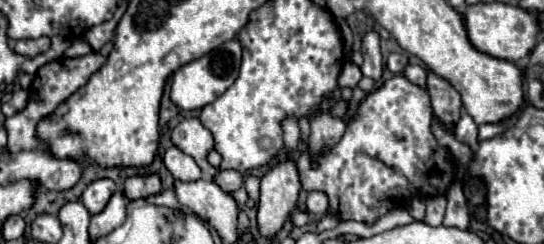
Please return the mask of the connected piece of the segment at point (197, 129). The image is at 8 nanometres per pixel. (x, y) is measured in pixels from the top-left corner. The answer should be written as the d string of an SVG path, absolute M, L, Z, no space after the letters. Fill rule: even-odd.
M199 118L181 120L171 132L171 142L197 162L197 166L203 170L205 180L211 180L217 174L217 170L207 162L207 156L213 150L213 136L199 122Z

